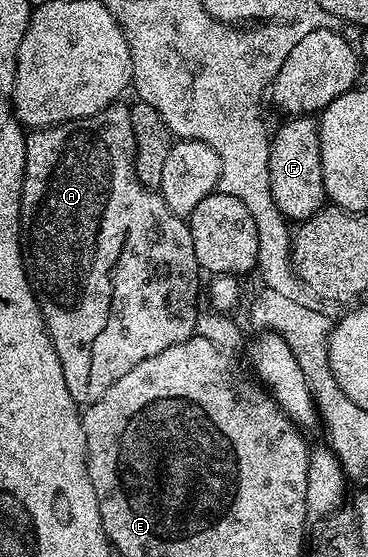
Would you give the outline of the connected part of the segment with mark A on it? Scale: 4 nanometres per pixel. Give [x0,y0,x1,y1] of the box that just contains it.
[20,104,202,407]

